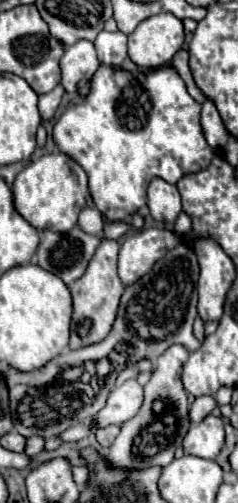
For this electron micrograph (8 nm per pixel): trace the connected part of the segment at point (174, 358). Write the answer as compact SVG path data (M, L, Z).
M172 345L156 359L150 381L144 385L144 403L140 411L120 427L120 433L108 449L106 461L112 467L146 469L152 465L168 465L174 459L174 451L182 445L186 431L190 429L190 395L182 387L182 367L188 359L188 351L182 345Z

